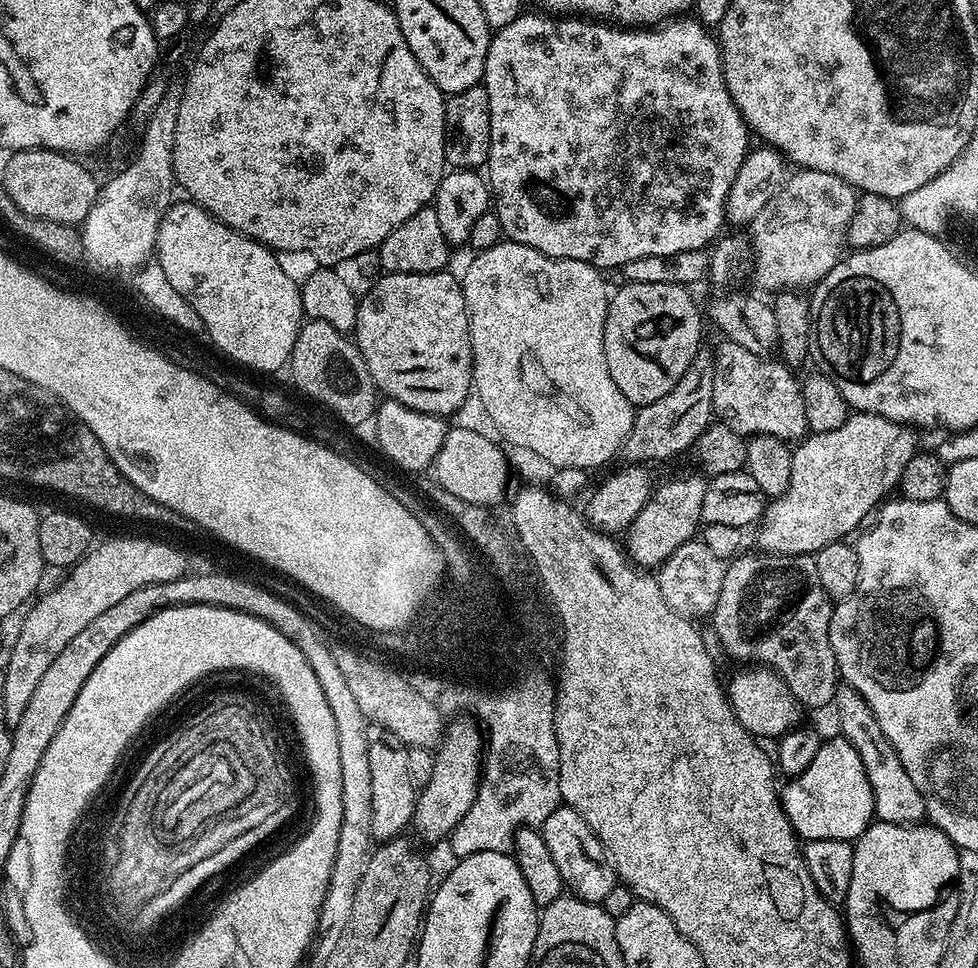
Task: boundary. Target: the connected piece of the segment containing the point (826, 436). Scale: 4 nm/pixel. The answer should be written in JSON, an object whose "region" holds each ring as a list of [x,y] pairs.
{"region":[[[853,411],[851,415],[849,415],[848,420],[842,422],[842,426],[838,430],[805,435],[803,439],[792,448],[790,486],[786,486],[786,490],[780,496],[767,501],[763,516],[758,521],[758,527],[755,531],[757,530],[756,540],[761,544],[759,547],[763,549],[765,553],[774,556],[812,556],[815,553],[821,552],[826,546],[841,543],[845,538],[848,538],[848,535],[850,535],[852,531],[855,533],[857,529],[861,527],[863,519],[866,518],[866,514],[870,513],[870,511],[877,511],[878,505],[889,495],[887,492],[890,491],[891,488],[893,491],[893,489],[899,485],[902,469],[906,467],[906,462],[910,462],[910,458],[916,456],[918,451],[915,434],[917,435],[911,427],[895,424],[890,418],[882,418],[878,414],[870,414],[869,412]]]}

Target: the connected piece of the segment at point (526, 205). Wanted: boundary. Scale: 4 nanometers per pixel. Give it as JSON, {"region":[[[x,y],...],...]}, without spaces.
{"region":[[[525,11],[510,26],[502,26],[491,33],[488,41],[488,53],[484,63],[483,85],[490,98],[490,154],[486,165],[486,179],[490,185],[491,195],[494,197],[494,211],[504,227],[504,236],[509,240],[530,246],[542,254],[552,256],[555,260],[577,260],[593,264],[601,270],[608,268],[623,269],[626,262],[634,262],[634,258],[647,256],[665,256],[666,254],[682,254],[682,250],[707,249],[721,235],[720,227],[725,227],[726,213],[724,207],[730,194],[730,186],[734,186],[734,178],[738,178],[738,170],[742,166],[745,156],[750,151],[748,136],[750,129],[744,123],[738,106],[734,106],[734,98],[730,98],[730,90],[726,86],[724,77],[724,57],[720,51],[720,42],[715,35],[712,36],[707,27],[699,20],[688,14],[681,14],[673,19],[663,21],[655,26],[613,26],[595,18],[561,18],[556,14],[543,14],[535,16],[534,13]]]}

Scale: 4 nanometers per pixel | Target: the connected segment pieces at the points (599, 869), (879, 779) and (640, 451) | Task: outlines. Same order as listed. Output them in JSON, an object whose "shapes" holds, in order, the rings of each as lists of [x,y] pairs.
{"shapes":[[[[561,806],[554,810],[554,814],[550,814],[550,818],[546,818],[542,831],[546,847],[550,849],[550,854],[558,865],[558,874],[562,874],[564,879],[565,889],[591,904],[601,903],[606,894],[614,890],[618,877],[608,858],[608,851],[594,834],[594,830],[590,830],[586,818],[582,818],[582,814],[570,807]]],[[[841,683],[836,690],[834,709],[836,720],[840,723],[839,735],[851,742],[854,750],[858,750],[858,758],[862,758],[862,766],[866,770],[866,778],[870,778],[870,790],[874,790],[874,810],[876,820],[885,820],[895,824],[919,824],[925,819],[924,799],[910,782],[910,774],[906,774],[906,766],[898,759],[898,750],[890,746],[890,738],[882,734],[882,726],[878,726],[878,718],[874,718],[874,710],[866,706],[866,698],[858,694],[850,685]]],[[[702,346],[695,360],[687,367],[670,393],[658,398],[657,402],[641,405],[636,411],[635,422],[623,444],[620,456],[627,465],[640,466],[668,460],[688,449],[699,440],[701,434],[712,422],[714,390],[715,353],[708,346]]]]}

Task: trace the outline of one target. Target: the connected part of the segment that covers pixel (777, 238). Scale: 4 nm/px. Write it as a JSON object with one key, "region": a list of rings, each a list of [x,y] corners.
{"region":[[[806,168],[789,175],[780,193],[770,201],[766,210],[762,210],[762,214],[758,214],[758,218],[752,220],[750,225],[752,280],[761,288],[759,291],[775,294],[785,290],[808,290],[819,284],[820,279],[842,259],[842,253],[845,251],[843,248],[846,248],[848,238],[848,227],[857,207],[857,189],[842,178],[838,178],[838,174],[826,174]]]}

